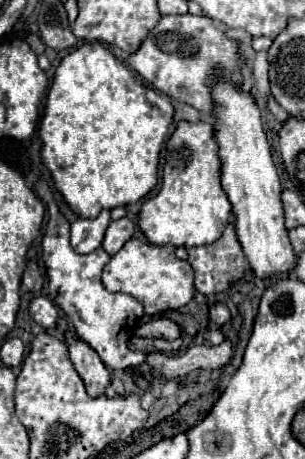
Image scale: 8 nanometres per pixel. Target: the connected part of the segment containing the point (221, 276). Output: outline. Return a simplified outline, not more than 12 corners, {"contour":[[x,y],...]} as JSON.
{"contour":[[233,222],[223,236],[189,250],[195,288],[225,292],[245,274]]}

